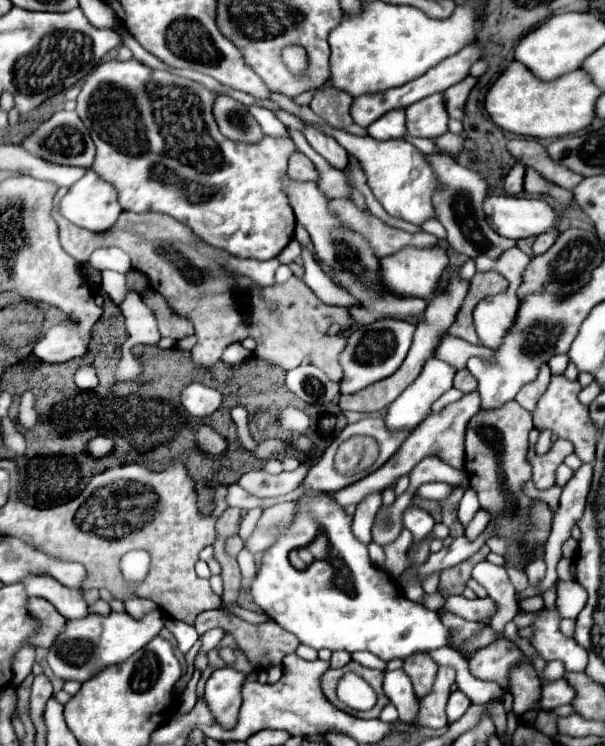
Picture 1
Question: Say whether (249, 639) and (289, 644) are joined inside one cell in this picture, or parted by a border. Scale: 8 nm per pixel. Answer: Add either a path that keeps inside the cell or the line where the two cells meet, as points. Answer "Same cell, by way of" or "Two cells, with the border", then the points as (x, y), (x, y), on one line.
Same cell, by way of (269, 644)

